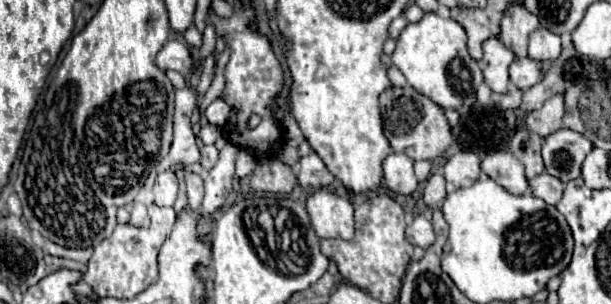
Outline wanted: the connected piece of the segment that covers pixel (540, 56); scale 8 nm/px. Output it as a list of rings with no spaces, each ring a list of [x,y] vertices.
[[[539,28],[529,36],[529,58],[543,62],[543,60],[557,60],[561,54],[561,38],[547,28]]]

